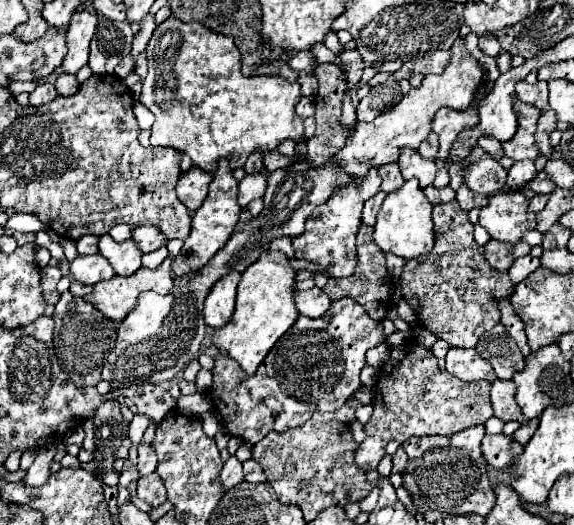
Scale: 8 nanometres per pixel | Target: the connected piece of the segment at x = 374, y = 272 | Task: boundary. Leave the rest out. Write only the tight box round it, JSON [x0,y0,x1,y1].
[323,224,391,322]

